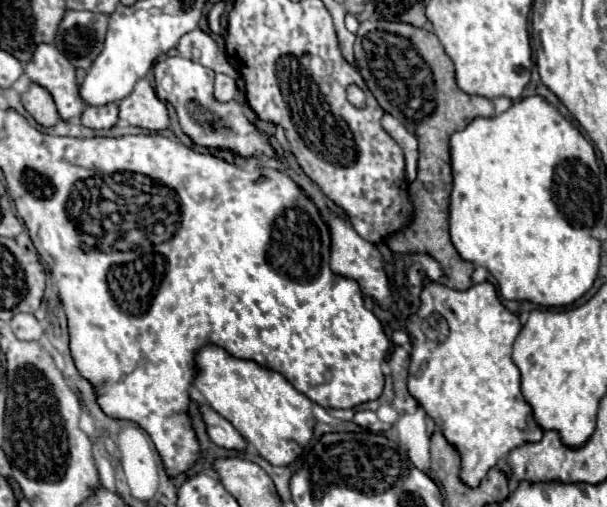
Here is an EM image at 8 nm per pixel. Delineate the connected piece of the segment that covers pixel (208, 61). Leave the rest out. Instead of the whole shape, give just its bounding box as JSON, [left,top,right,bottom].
[177,28,239,78]

